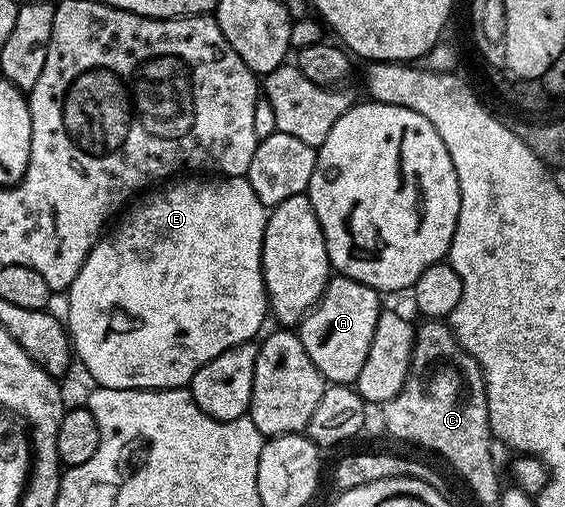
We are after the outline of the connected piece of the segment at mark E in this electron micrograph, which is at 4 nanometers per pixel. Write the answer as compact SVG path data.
M189 176L184 180L170 181L157 189L149 192L154 192L154 194L146 193L140 199L142 202L113 231L110 229L95 243L83 268L79 268L79 276L75 276L75 280L69 285L67 291L67 297L69 297L67 329L73 353L76 361L85 365L86 372L94 378L97 386L127 388L128 390L176 390L188 387L195 372L199 372L203 364L215 360L219 352L227 352L227 348L235 344L254 341L262 333L261 325L264 324L265 318L267 319L265 281L261 271L261 249L267 210L258 203L248 177Z

